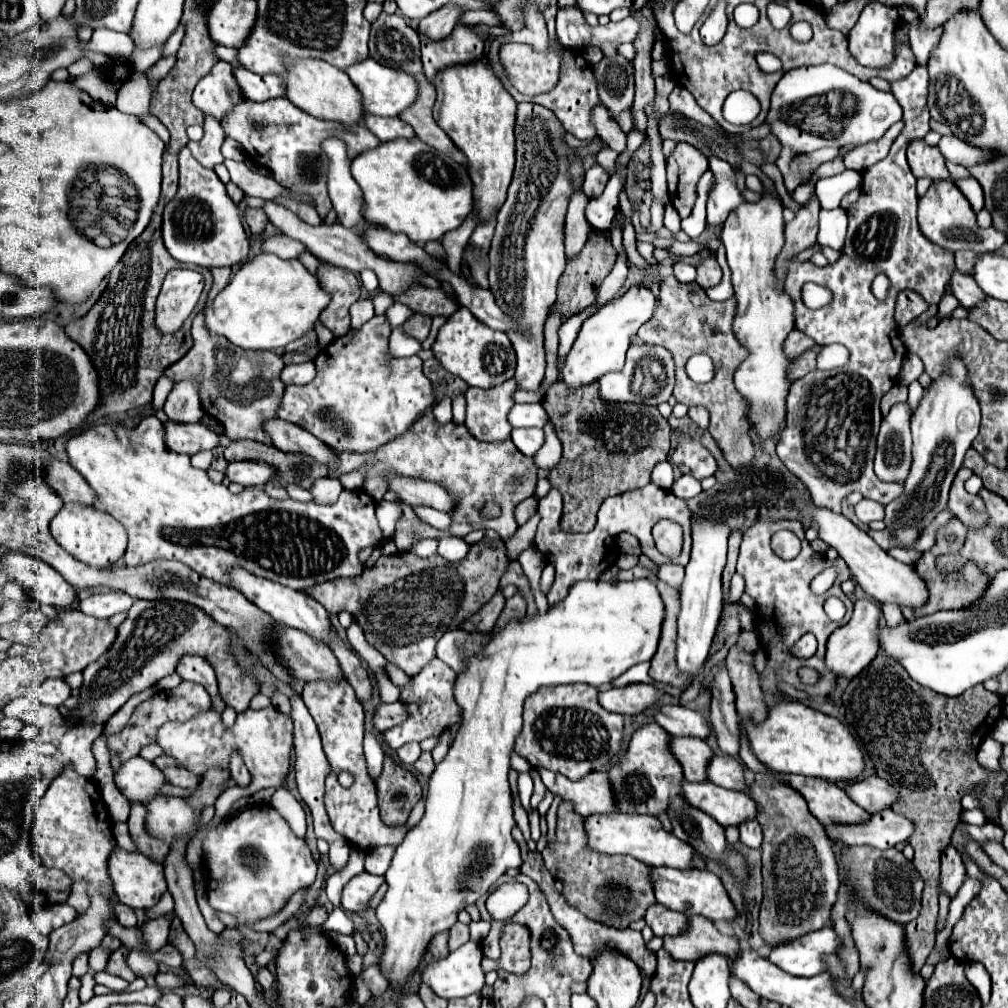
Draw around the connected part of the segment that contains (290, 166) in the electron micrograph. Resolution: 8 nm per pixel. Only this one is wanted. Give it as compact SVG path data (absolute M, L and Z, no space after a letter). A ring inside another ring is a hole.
M285 97L269 99L263 103L251 103L243 101L231 107L231 111L221 119L221 127L227 137L239 141L251 159L259 159L259 165L269 167L271 173L275 173L275 181L279 181L283 187L291 191L309 193L315 199L315 209L321 213L321 217L327 215L327 185L325 185L325 157L321 157L321 141L325 137L345 137L345 143L349 145L349 157L353 159L357 151L373 149L381 141L365 129L365 125L343 125L337 121L325 121L317 119L301 109L297 109L293 103L289 103ZM253 125L261 125L263 133L257 133Z

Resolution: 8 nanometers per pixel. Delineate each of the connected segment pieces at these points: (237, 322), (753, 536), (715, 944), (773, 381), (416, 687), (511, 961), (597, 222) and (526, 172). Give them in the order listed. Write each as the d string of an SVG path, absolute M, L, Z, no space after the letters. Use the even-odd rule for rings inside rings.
M259 253L241 265L231 283L205 309L205 323L211 333L225 335L241 349L273 351L315 331L321 311L329 303L331 295L325 293L319 279L299 259Z
M799 521L755 523L753 527L749 527L749 529L743 533L743 543L741 543L739 561L737 561L737 573L741 573L741 575L745 577L745 593L751 595L751 597L757 601L755 623L757 623L757 627L759 627L759 631L761 631L761 643L763 643L763 647L765 647L767 659L769 659L769 661L767 661L767 669L765 669L765 673L761 675L761 687L763 687L763 693L765 693L765 695L779 695L775 683L777 683L777 681L785 681L785 683L795 685L797 689L807 691L809 695L821 695L821 697L825 697L825 695L833 689L833 685L835 685L833 673L829 673L829 671L825 669L825 663L823 663L823 657L825 657L825 643L827 643L827 637L829 637L837 627L845 625L845 623L849 621L851 613L853 613L853 601L847 599L847 597L843 595L841 587L839 587L839 585L849 577L849 567L847 567L841 559L835 559L833 563L827 561L827 559L823 559L821 563L811 565L813 549L809 547L809 543L807 543L807 539L805 539L803 533L805 533L805 531L803 531L803 525L801 525ZM779 529L789 529L789 531L793 531L793 533L801 539L801 543L803 543L801 553L799 553L795 559L791 559L791 561L783 561L781 557L777 557L777 555L771 551L771 545L769 545L771 535L773 535L775 531L779 531ZM827 567L837 567L837 573L839 573L839 575L837 575L833 587L831 587L825 595L817 597L817 595L811 593L809 583L811 583L811 579L813 579L817 573L821 573L821 571L827 569ZM829 597L841 597L841 601L843 601L845 607L847 607L847 615L845 615L845 619L843 619L841 623L829 621L827 615L823 613L823 603L825 603L825 599L829 599ZM809 631L811 631L811 633L817 637L817 641L819 641L817 653L815 653L813 657L809 657L809 659L799 659L799 657L795 657L795 655L791 653L791 647L799 641L799 637L801 637L803 633L809 633ZM799 667L815 667L815 669L819 671L819 681L813 683L813 685L805 685L805 683L801 681L801 677L797 675L797 669L799 669Z
M691 915L683 933L663 937L663 949L667 949L675 959L697 961L709 953L725 953L727 957L735 957L739 941L735 937L721 935L713 921L701 915Z
M767 187L759 201L741 203L735 207L721 227L721 243L727 251L727 263L731 267L731 281L737 297L737 317L733 329L743 345L749 349L749 357L735 371L735 387L751 403L751 425L759 437L769 439L779 433L785 421L785 397L789 391L787 365L783 355L783 341L795 329L793 327L793 301L785 291L777 291L773 277L773 263L783 245L783 203Z
M437 657L429 665L425 665L417 675L413 675L411 681L401 687L401 697L399 697L399 701L407 709L407 719L401 725L395 725L383 731L383 743L391 749L399 749L401 745L409 741L423 741L427 737L439 737L447 725L455 725L457 721L461 721L461 711L453 699L455 677L457 673ZM441 719L443 719L443 729L441 729Z
M507 923L501 937L501 959L494 961L483 957L481 961L485 973L504 969L521 975L529 969L529 931L523 925Z
M613 173L603 195L595 197L595 199L589 199L587 201L587 207L585 207L585 219L589 221L589 225L593 229L609 229L617 209L619 209L619 203L617 203L617 195L619 191L623 189L625 185L625 179L621 173Z
M517 105L517 161L507 201L497 213L495 235L489 249L489 283L497 305L529 325L529 337L507 333L517 353L515 381L519 389L537 391L545 375L543 325L555 301L557 281L565 269L565 213L575 191L569 167L577 159L575 149L565 143L565 129L553 111L535 105Z

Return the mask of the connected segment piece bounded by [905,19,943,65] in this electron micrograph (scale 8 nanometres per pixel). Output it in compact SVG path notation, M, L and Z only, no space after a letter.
M919 19L915 21L905 21L905 25L909 27L909 43L911 43L911 49L913 53L917 53L917 65L925 63L929 59L929 53L933 51L933 47L939 43L941 39L941 33L943 33L943 25L937 25L937 27L923 27Z

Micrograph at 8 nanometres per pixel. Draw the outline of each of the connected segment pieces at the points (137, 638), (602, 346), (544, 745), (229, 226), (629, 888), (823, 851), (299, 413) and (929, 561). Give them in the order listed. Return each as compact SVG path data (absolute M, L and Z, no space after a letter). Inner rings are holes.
M135 601L133 607L129 609L129 617L119 625L119 635L117 641L113 645L113 649L109 649L109 653L97 661L97 665L89 665L83 671L83 685L81 685L81 693L79 693L79 701L75 705L73 711L69 711L69 715L65 715L65 723L67 725L105 725L107 719L117 713L133 693L145 691L149 687L153 687L157 681L161 681L163 677L171 675L177 667L177 661L181 655L185 653L195 653L201 657L207 657L207 661L213 665L217 681L219 681L219 691L221 697L227 705L231 705L237 713L249 709L249 701L253 699L253 695L259 691L257 679L251 675L245 675L239 665L235 663L233 655L231 655L231 647L229 647L229 631L223 625L217 625L215 621L211 621L201 609L195 609L189 603L181 603L181 601Z
M631 287L621 299L605 305L595 315L583 321L581 331L571 347L571 351L565 355L563 365L559 369L561 381L571 389L579 389L583 385L589 385L597 381L599 377L619 371L625 363L625 353L629 349L629 337L637 333L637 329L647 323L653 317L655 297L645 287Z
M585 683L555 685L533 693L525 701L523 729L517 737L515 751L527 759L531 767L545 767L569 779L579 779L609 763L621 747L623 717L605 711L597 701L597 693L595 687Z
M183 147L177 157L179 157L179 191L177 197L173 197L169 205L165 205L165 213L163 213L163 241L167 251L171 253L173 259L181 263L187 265L193 263L207 269L231 267L235 263L241 263L249 253L249 237L243 229L237 205L233 205L229 201L229 195L225 193L225 185L219 181L213 169L205 169L203 165L197 165L197 161L193 161L193 155L189 153L187 147Z
M569 803L559 805L557 837L555 843L543 851L543 859L553 877L563 881L567 903L607 927L625 929L631 921L643 919L645 909L655 903L653 885L649 885L649 877L645 877L649 867L627 855L601 855L585 849L583 817L575 813Z
M755 777L751 785L751 797L757 803L757 821L761 821L765 841L763 841L763 887L765 897L761 903L761 935L765 943L773 945L777 941L785 941L789 937L799 937L809 931L817 931L823 927L831 927L829 911L837 899L839 891L839 875L837 875L837 857L833 851L833 843L825 837L823 825L809 813L805 799L789 785L777 785L773 777Z
M373 317L361 329L351 329L347 335L337 337L331 345L319 351L319 357L315 359L317 365L315 381L301 387L299 385L285 387L277 415L289 423L307 429L309 433L313 433L317 439L337 449L339 453L375 451L385 441L391 441L393 437L405 433L433 405L433 391L431 391L431 381L421 371L421 363L423 363L421 357L413 355L403 359L391 359L387 355L389 335L391 329L385 317Z
M951 519L945 527L941 527L941 529L937 531L937 541L935 541L935 545L933 545L929 551L925 551L925 553L921 555L921 559L915 563L915 571L919 573L919 577L925 581L925 585L927 585L927 589L929 589L927 603L925 603L923 607L917 607L917 609L913 609L913 607L901 607L901 613L903 613L905 619L913 619L915 615L937 613L937 611L943 611L943 609L945 609L945 611L947 611L947 609L965 609L965 607L971 607L971 605L975 605L977 601L981 601L981 597L985 595L985 589L989 587L991 577L989 577L985 571L981 571L973 561L965 563L965 565L963 565L959 571L955 571L955 573L941 573L941 571L937 569L937 565L935 565L935 561L937 561L939 555L957 553L957 551L963 547L963 543L965 543L965 537L967 537L967 529L963 527L963 523L961 523L959 519ZM947 535L955 535L955 537L957 537L955 543L947 543L947 541L945 541Z

